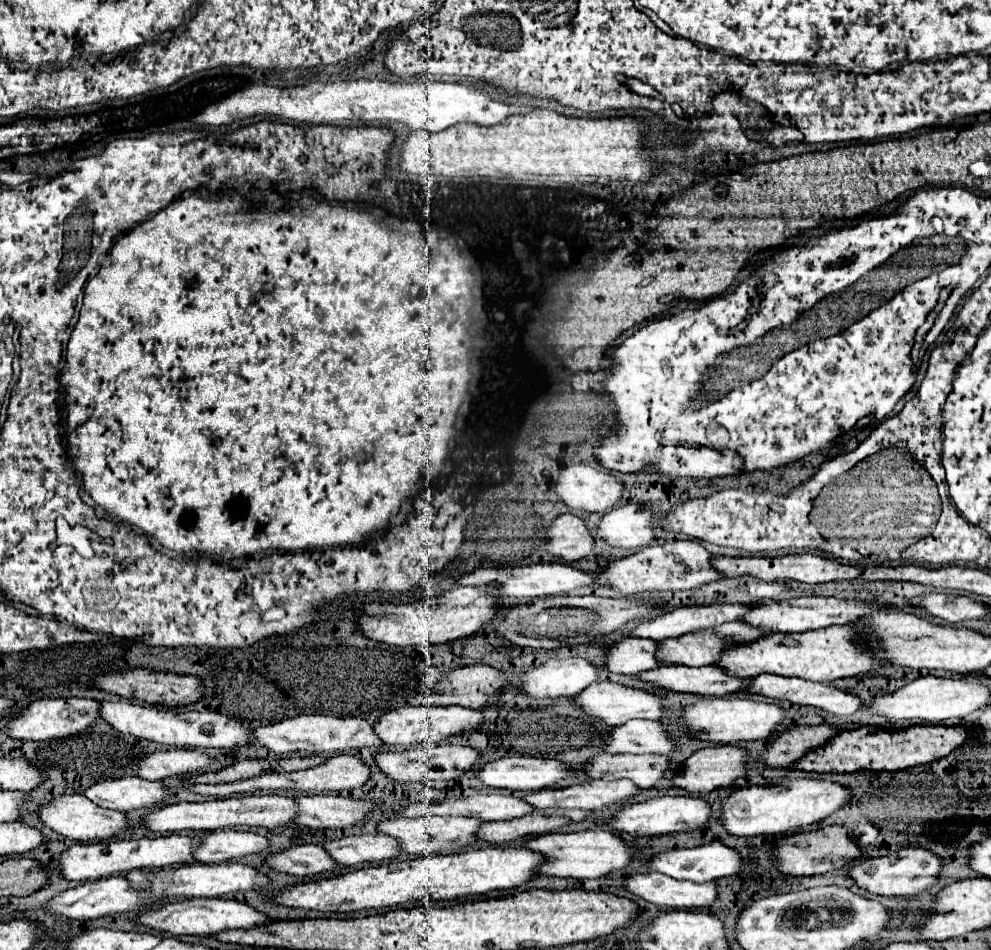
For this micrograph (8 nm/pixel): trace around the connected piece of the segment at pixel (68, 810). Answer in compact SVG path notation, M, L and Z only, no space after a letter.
M62 795L58 799L54 799L52 803L44 805L40 809L40 817L42 821L58 831L60 835L68 837L68 839L74 839L74 841L80 841L80 843L88 843L88 841L106 841L106 839L112 839L114 835L126 831L130 827L130 821L126 817L126 813L120 813L120 811L112 811L112 809L104 809L104 807L98 807L96 803L92 803L90 799L86 799L84 795Z

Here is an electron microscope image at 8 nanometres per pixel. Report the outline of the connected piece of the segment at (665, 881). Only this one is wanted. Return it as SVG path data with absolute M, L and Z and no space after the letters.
M636 873L628 877L624 887L646 901L652 901L660 909L708 907L718 895L718 881L678 881L662 873Z

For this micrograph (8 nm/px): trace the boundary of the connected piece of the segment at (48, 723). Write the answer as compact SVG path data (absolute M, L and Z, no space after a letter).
M38 699L28 705L28 709L12 719L8 725L8 731L16 739L28 739L28 741L50 741L50 739L64 739L70 735L80 735L88 727L100 723L100 703L94 699Z

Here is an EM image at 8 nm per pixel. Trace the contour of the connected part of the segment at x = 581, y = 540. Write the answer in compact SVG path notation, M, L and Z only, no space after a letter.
M564 513L552 523L548 529L548 539L548 553L566 561L576 561L592 555L596 545L596 539L592 537L584 519L572 513Z

